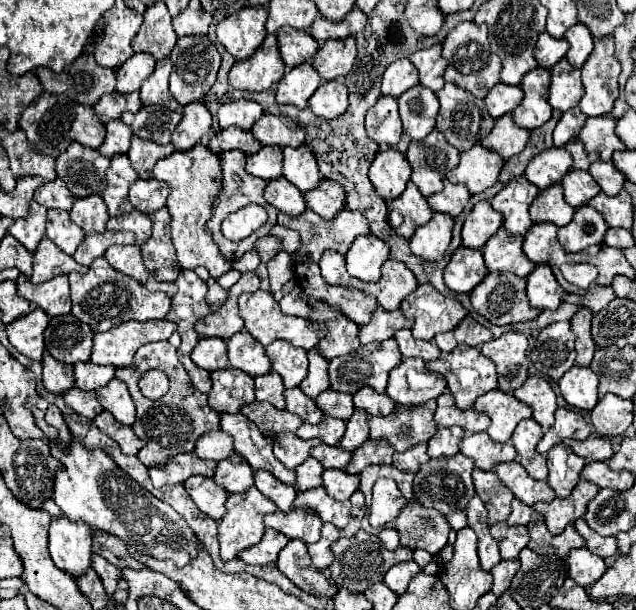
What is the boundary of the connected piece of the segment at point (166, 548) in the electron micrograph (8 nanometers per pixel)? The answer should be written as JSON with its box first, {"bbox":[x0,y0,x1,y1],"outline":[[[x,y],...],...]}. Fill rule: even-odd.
{"bbox":[33,407,199,567],"outline":[[[37,407],[33,409],[33,415],[41,431],[51,439],[49,445],[53,457],[57,457],[65,465],[65,471],[57,473],[55,477],[53,499],[67,519],[71,521],[81,519],[93,531],[105,531],[109,535],[119,537],[125,545],[137,547],[141,555],[173,561],[177,567],[185,567],[187,563],[191,563],[191,559],[195,559],[195,555],[199,553],[199,539],[195,531],[187,525],[187,521],[183,521],[183,517],[173,507],[169,507],[165,501],[155,499],[149,491],[135,483],[101,449],[89,451],[77,439],[73,439],[69,453],[63,453],[57,447],[55,427],[47,425],[43,413]]]}

